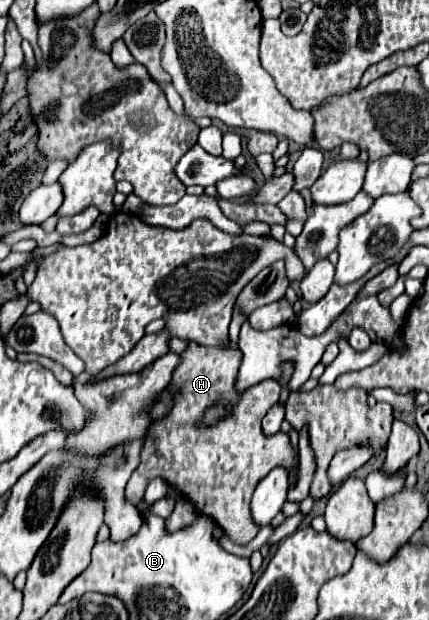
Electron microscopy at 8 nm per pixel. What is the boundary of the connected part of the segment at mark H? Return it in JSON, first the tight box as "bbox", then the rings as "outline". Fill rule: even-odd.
{"bbox":[126,342,294,546],"outline":[[[188,342],[186,350],[180,354],[180,366],[174,368],[170,380],[172,408],[164,418],[154,420],[148,428],[140,452],[140,464],[126,484],[126,500],[138,504],[148,482],[154,476],[162,476],[168,484],[190,498],[198,512],[216,520],[234,544],[246,546],[261,529],[250,516],[250,500],[256,484],[274,466],[282,464],[292,468],[294,452],[288,434],[266,436],[262,432],[262,418],[270,406],[280,400],[280,384],[276,380],[264,380],[246,392],[238,392],[234,380],[240,362],[242,352],[238,352],[238,348],[218,350]],[[222,400],[232,404],[230,412],[216,424],[206,426],[202,422],[206,410],[218,406]]]}

